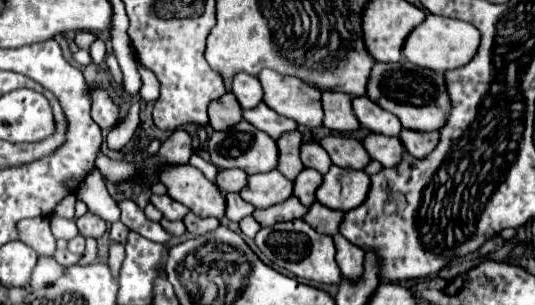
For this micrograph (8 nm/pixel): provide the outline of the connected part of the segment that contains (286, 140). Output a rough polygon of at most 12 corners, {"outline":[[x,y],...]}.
{"outline":[[298,130],[278,138],[278,166],[288,180],[304,168],[298,156]]}

